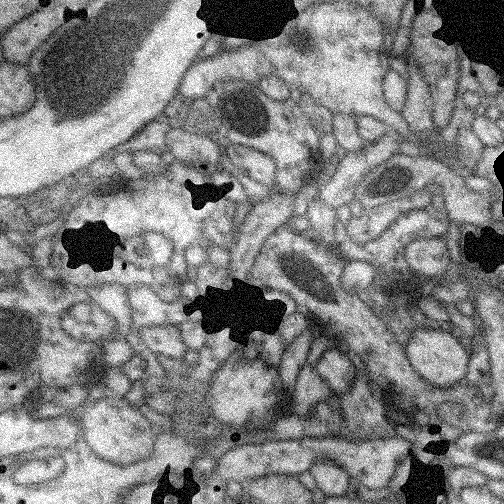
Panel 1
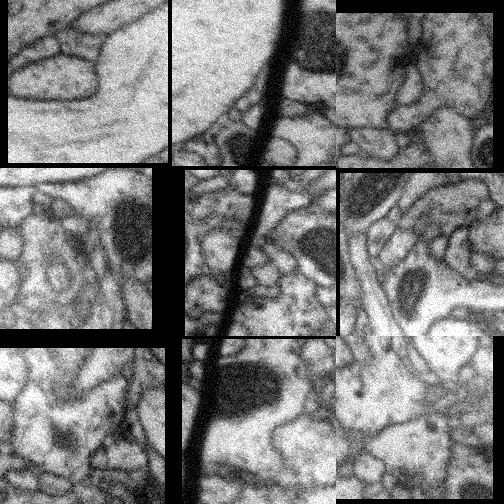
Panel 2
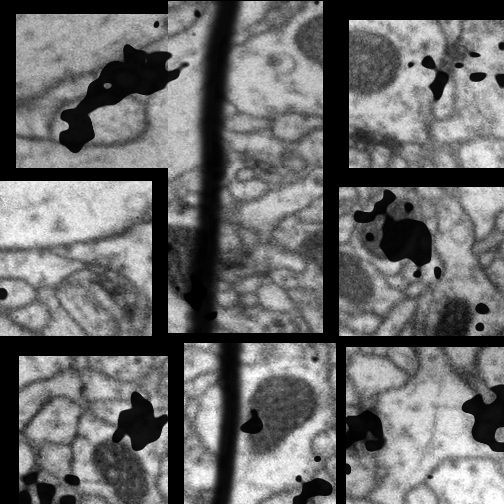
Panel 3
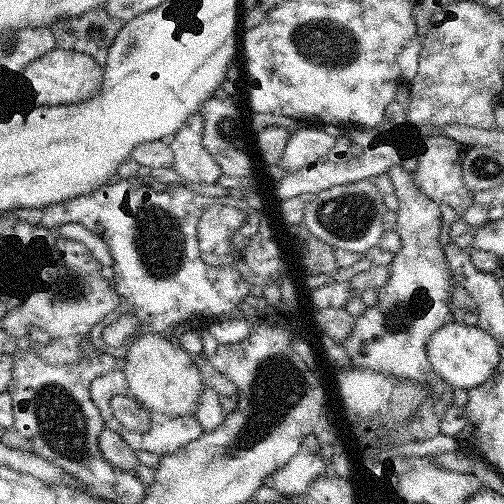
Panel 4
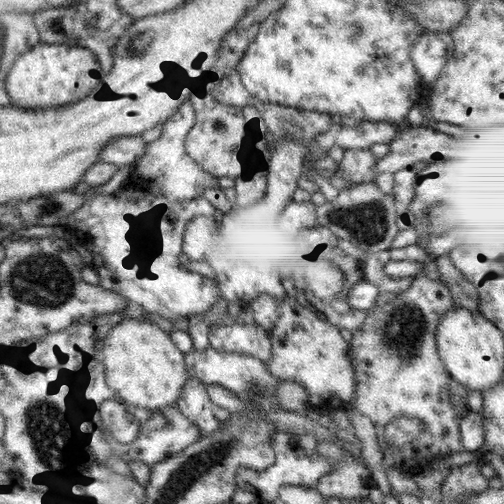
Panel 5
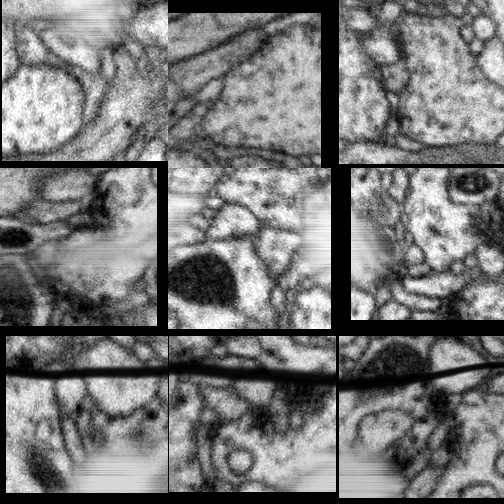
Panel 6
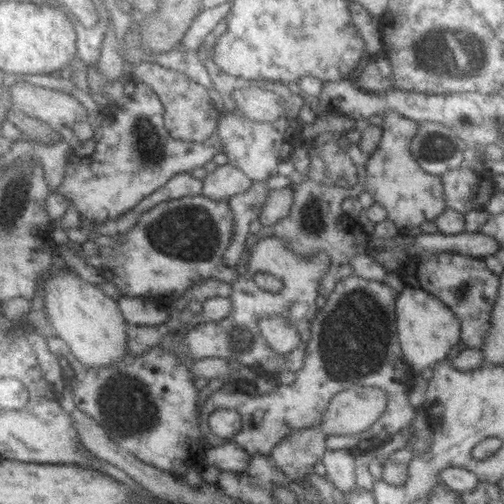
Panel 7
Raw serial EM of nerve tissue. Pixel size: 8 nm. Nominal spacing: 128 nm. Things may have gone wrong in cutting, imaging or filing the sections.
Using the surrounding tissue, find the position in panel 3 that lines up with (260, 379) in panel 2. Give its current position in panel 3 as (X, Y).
(297, 393)

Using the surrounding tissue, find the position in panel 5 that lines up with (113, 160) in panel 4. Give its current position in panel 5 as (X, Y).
(95, 165)

